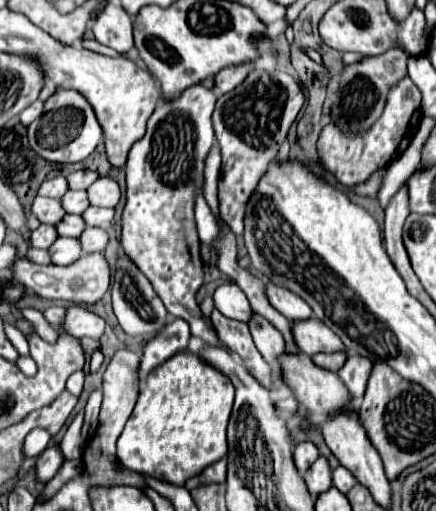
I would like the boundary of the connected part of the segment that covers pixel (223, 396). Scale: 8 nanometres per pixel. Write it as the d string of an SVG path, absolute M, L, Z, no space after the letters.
M191 351L173 355L147 375L133 415L117 441L121 463L137 473L183 487L187 479L225 457L233 399L235 389L223 373Z

